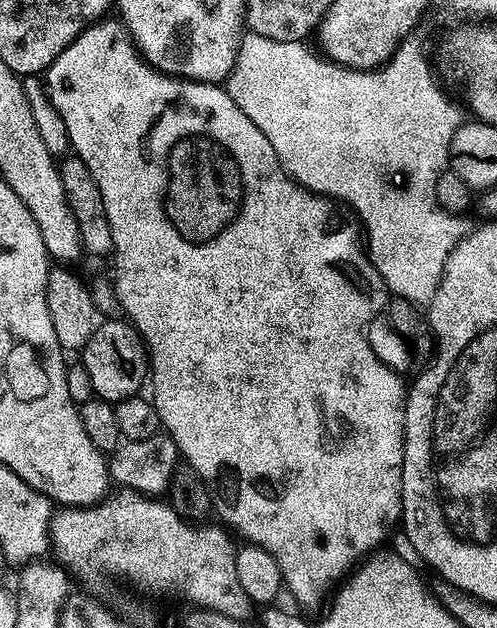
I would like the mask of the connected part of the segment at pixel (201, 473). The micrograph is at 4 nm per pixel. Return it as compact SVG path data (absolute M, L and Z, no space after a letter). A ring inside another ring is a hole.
M103 19L101 22L95 22L89 25L69 46L58 55L49 68L44 73L46 79L46 88L50 91L50 104L58 111L58 116L62 119L62 124L66 127L66 136L70 139L73 155L78 156L88 166L92 178L100 186L100 194L104 198L104 210L108 210L108 222L112 230L112 261L114 260L114 276L112 283L114 292L118 295L118 302L125 319L134 325L134 329L141 334L143 342L146 344L148 353L148 396L154 401L154 409L160 418L165 435L170 437L171 442L178 448L178 455L185 463L190 465L192 470L206 484L206 491L212 501L213 511L218 511L218 516L227 529L239 532L243 536L243 541L252 543L257 548L263 548L272 554L276 560L276 566L280 568L282 582L285 591L291 592L300 603L306 608L314 608L326 595L331 595L335 587L334 580L342 582L347 579L361 565L362 561L370 555L371 552L381 549L386 540L386 535L402 519L402 459L404 458L404 442L406 441L406 398L408 395L407 385L402 385L403 377L394 372L384 364L373 353L372 346L369 345L367 332L369 324L373 322L375 316L379 315L387 307L388 293L386 284L382 276L374 268L374 263L369 258L368 249L364 243L364 229L357 217L349 211L344 210L339 201L331 200L328 196L322 196L318 192L309 192L307 188L298 184L282 168L280 158L276 158L276 150L272 150L272 142L260 134L260 126L228 98L225 87L218 84L199 84L197 80L179 80L177 76L164 76L157 72L155 68L150 67L142 59L137 47L120 31L120 24L117 19Z

